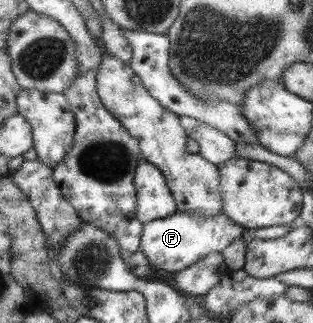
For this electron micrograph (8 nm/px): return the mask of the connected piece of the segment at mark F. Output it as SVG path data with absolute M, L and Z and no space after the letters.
M176 212L172 216L152 220L143 225L140 248L148 262L155 268L166 272L180 272L203 260L213 252L222 252L233 240L240 238L244 228L238 226L224 213L214 216L199 215L198 213Z

